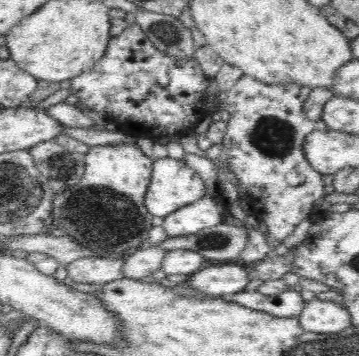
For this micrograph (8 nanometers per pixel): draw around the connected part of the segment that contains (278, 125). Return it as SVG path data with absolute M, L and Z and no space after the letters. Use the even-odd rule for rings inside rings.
M242 74L238 83L227 92L221 105L230 113L221 143L230 170L246 186L254 199L251 213L257 217L266 242L276 247L304 219L312 216L314 201L324 198L322 174L312 169L304 154L304 139L326 125L312 121L304 113L304 102L312 89L297 84L266 84Z

